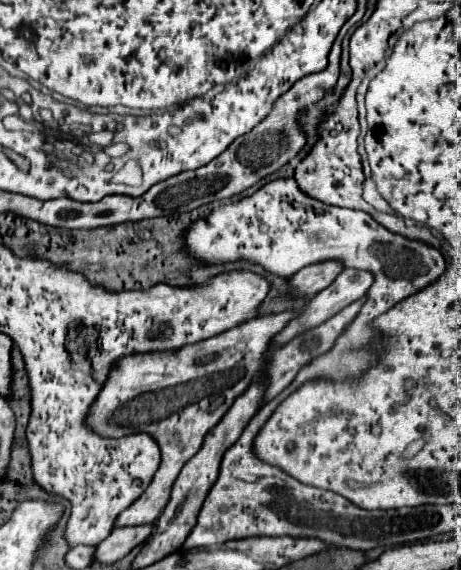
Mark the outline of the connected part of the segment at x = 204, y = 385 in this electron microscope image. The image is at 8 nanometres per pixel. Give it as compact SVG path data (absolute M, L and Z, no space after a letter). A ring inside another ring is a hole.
M281 312L255 318L197 344L181 346L177 350L127 354L113 364L109 378L89 408L89 414L85 416L85 426L103 438L123 438L145 432L157 440L161 450L161 464L151 484L141 494L141 498L133 502L133 506L125 508L117 516L117 526L113 528L151 524L157 520L169 502L173 482L179 476L183 464L193 458L193 454L197 454L205 434L223 418L225 410L229 410L233 400L243 390L247 390L255 374L261 370L265 364L263 354L267 354L271 336L277 334L295 316L297 314ZM103 404L119 406L109 412L109 406L105 408Z

